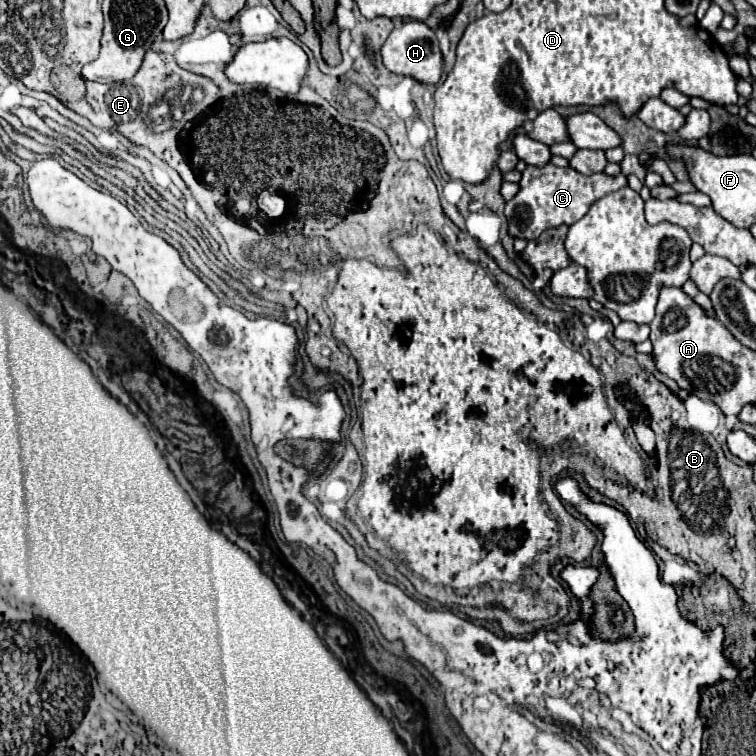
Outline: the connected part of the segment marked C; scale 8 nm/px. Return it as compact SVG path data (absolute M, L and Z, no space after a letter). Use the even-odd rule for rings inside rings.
M548 162L544 164L544 168L526 166L518 186L520 186L518 194L512 200L508 200L504 206L504 216L508 220L508 234L512 238L534 240L548 228L572 226L574 222L578 222L588 212L588 208L596 200L600 200L600 196L606 196L608 192L614 192L618 188L624 188L626 176L620 174L618 178L612 178L612 176L606 176L604 172L584 176L570 166L558 168L552 162Z

